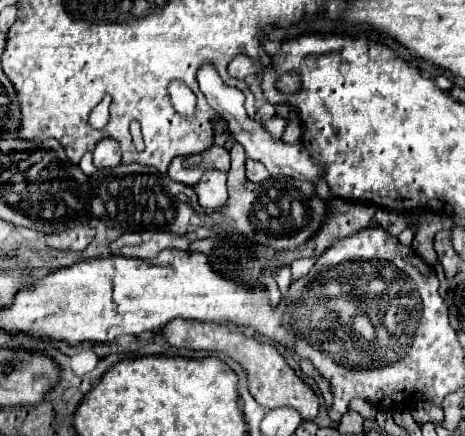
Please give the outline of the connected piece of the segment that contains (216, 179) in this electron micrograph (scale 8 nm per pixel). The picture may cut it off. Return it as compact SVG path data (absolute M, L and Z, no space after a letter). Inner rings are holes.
M205 172L199 180L199 184L195 186L197 196L199 196L199 204L203 208L219 208L227 202L227 174L225 172Z

